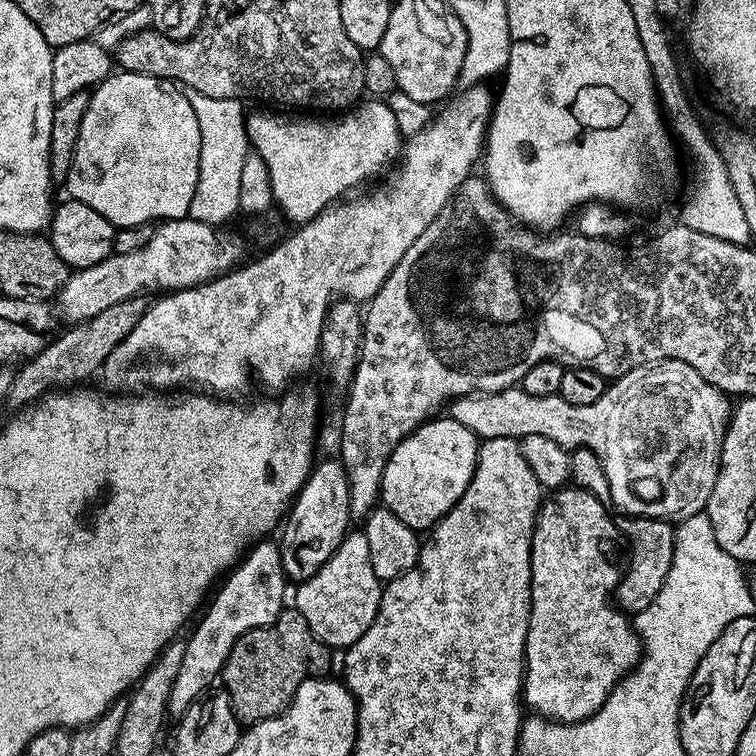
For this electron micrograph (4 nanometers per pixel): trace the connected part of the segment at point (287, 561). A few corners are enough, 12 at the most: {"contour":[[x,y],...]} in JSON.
{"contour":[[319,461],[278,536],[284,575],[308,580],[348,535],[348,471]]}

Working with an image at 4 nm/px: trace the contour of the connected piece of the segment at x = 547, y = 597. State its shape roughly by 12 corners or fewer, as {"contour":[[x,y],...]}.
{"contour":[[584,488],[532,535],[522,700],[590,718],[640,662],[622,533]]}

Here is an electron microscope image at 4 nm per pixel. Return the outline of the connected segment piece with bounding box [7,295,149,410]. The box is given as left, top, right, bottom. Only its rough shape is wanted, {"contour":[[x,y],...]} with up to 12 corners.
{"contour":[[138,295],[65,327],[15,369],[7,407],[97,375],[149,301]]}

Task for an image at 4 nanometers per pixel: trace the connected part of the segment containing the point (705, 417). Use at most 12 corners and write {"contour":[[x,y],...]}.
{"contour":[[681,360],[570,406],[518,386],[447,405],[481,441],[594,450],[611,503],[705,511],[729,393]]}

